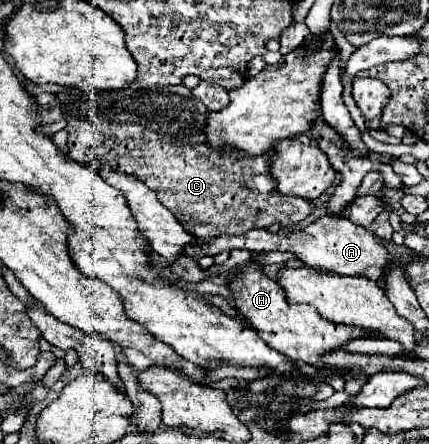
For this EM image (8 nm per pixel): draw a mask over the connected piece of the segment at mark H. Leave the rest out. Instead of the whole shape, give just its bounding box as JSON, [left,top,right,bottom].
[230,265,366,367]

